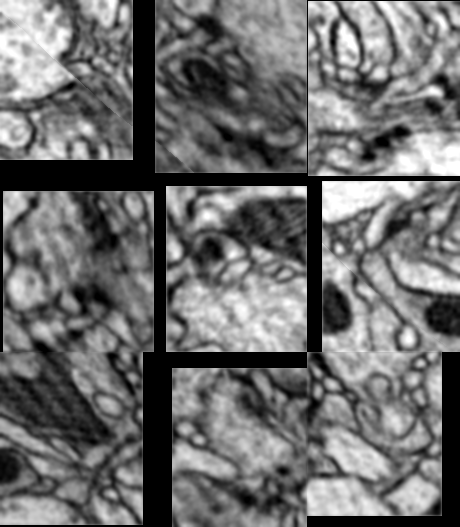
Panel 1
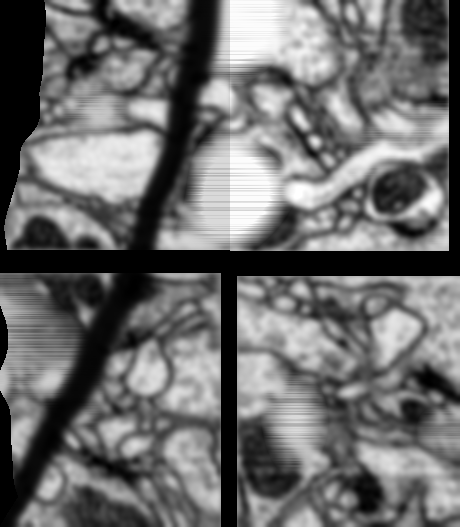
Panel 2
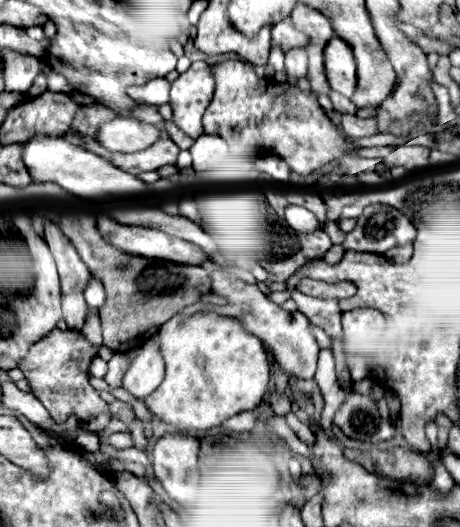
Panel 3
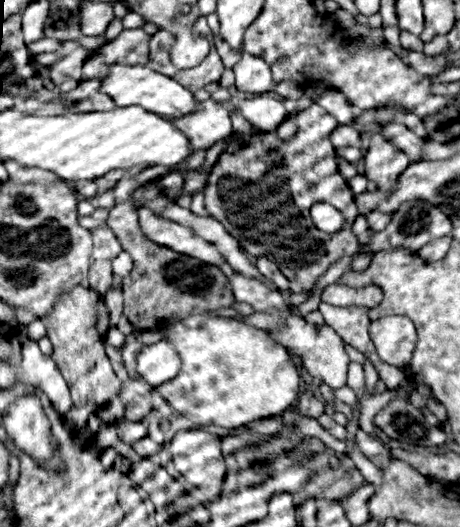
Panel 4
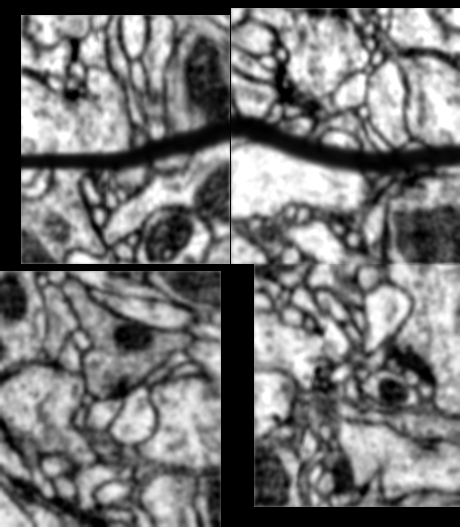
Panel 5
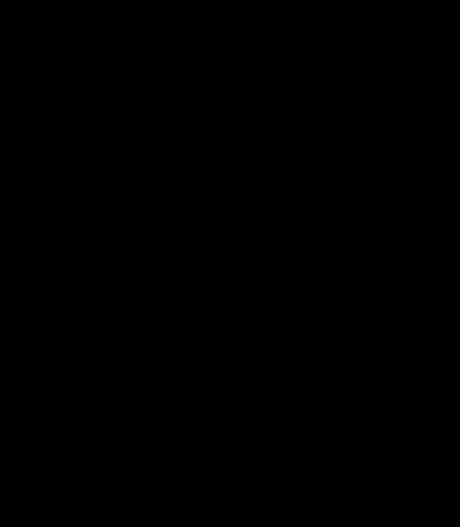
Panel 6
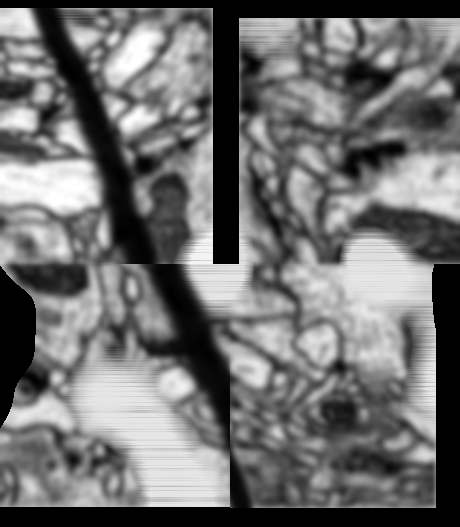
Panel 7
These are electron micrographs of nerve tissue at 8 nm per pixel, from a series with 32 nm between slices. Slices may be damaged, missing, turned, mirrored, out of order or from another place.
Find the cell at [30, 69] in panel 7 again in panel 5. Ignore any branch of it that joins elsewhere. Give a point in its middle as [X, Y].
[251, 67]

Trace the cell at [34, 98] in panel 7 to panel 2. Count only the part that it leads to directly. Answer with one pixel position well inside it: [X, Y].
[67, 27]

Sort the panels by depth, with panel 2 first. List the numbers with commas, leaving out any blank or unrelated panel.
2, 5, 3, 4, 1, 7

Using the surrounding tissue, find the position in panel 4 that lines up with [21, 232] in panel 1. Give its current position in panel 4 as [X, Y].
[250, 36]

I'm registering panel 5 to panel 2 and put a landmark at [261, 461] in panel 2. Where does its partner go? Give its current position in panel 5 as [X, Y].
[259, 481]

